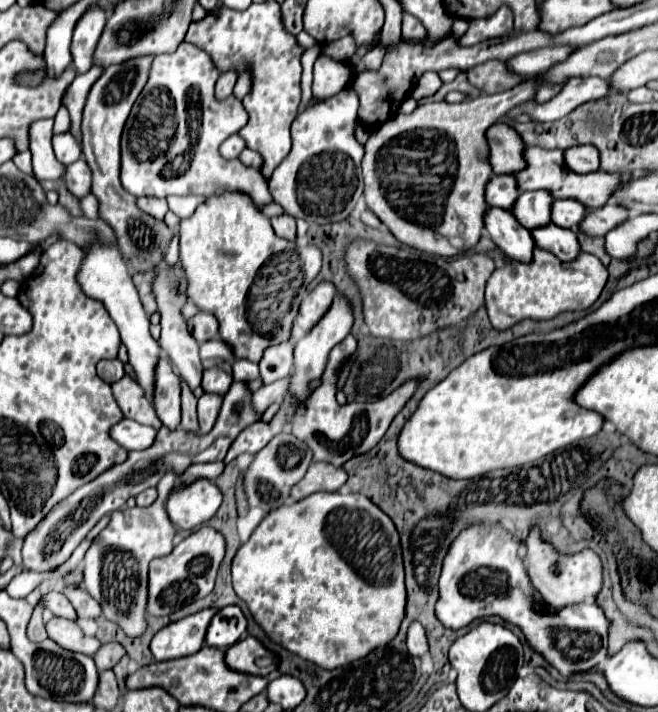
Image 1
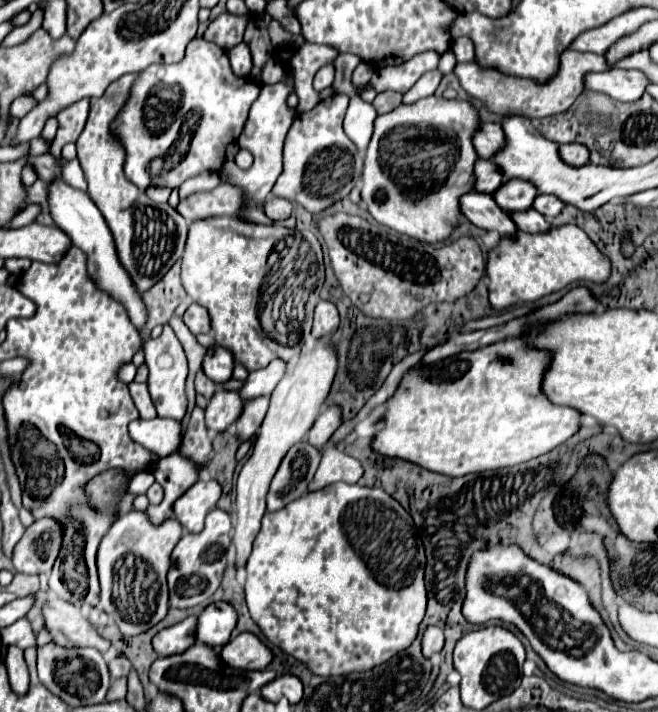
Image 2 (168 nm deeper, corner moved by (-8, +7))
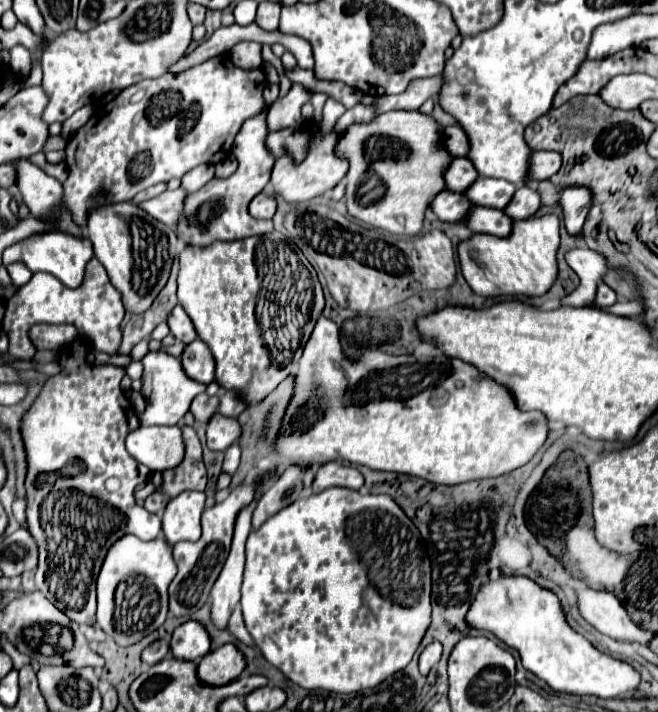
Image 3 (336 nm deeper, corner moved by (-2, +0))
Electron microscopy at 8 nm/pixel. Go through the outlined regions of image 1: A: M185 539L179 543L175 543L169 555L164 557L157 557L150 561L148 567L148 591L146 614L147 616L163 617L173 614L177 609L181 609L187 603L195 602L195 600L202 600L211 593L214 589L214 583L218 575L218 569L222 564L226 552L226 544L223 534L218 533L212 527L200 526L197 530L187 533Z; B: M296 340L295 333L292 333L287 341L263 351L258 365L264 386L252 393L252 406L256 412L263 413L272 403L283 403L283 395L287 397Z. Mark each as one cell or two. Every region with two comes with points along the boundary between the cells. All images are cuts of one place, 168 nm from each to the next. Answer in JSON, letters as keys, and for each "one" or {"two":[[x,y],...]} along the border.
{"A":"one","B":{"two":[[291,374],[286,374],[281,379],[264,385]]}}

